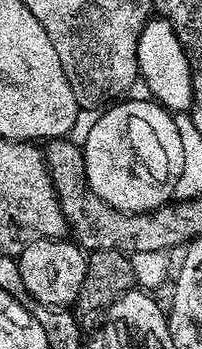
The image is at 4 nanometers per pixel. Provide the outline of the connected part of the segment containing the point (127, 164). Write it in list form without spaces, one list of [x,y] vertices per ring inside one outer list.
[[[124,98],[105,107],[98,122],[91,126],[83,150],[86,178],[94,194],[110,206],[123,212],[152,212],[173,199],[172,191],[178,182],[178,174],[182,174],[182,138],[178,134],[176,116],[155,100]]]

